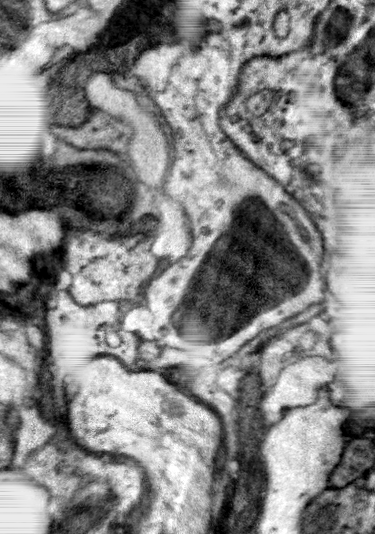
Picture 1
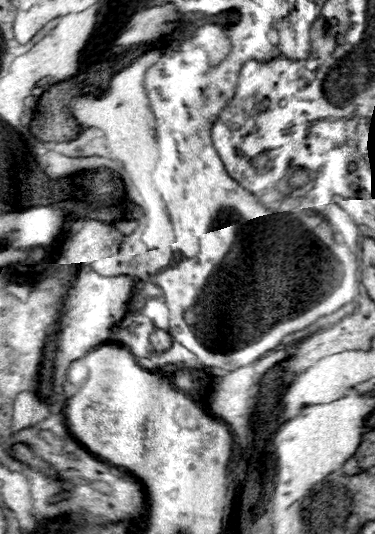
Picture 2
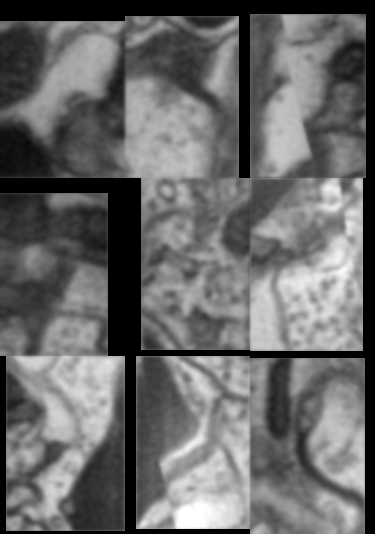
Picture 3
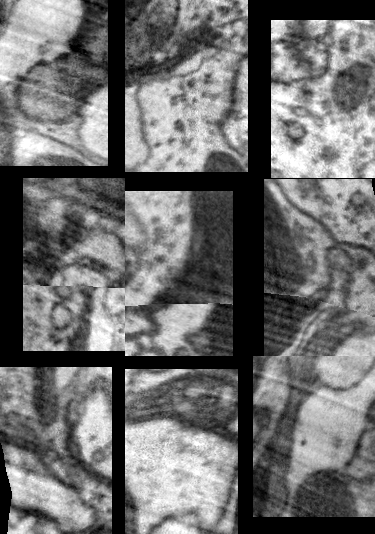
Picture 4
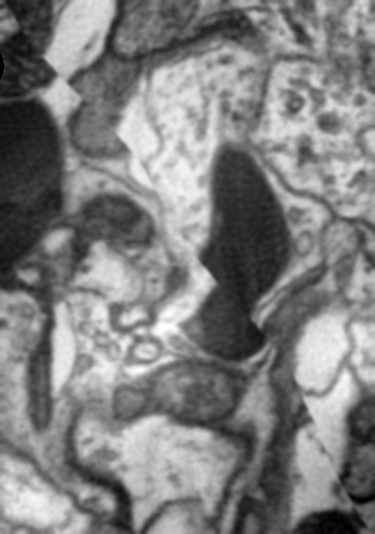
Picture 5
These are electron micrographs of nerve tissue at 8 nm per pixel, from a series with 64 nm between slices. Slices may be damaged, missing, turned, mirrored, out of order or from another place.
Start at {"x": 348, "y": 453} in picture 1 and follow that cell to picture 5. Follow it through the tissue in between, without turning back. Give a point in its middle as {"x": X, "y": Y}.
{"x": 370, "y": 465}

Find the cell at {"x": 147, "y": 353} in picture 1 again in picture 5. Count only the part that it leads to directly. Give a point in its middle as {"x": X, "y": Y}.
{"x": 145, "y": 351}

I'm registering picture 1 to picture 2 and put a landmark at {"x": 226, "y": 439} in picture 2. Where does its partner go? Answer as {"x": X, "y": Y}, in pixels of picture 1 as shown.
{"x": 217, "y": 431}

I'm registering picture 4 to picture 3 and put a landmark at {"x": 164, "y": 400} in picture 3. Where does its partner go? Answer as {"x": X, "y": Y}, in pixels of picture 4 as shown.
{"x": 281, "y": 248}

